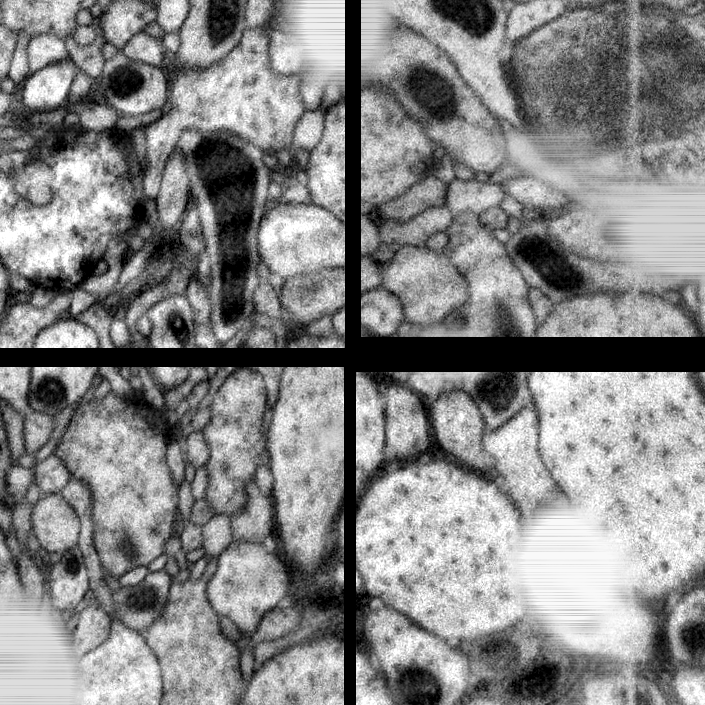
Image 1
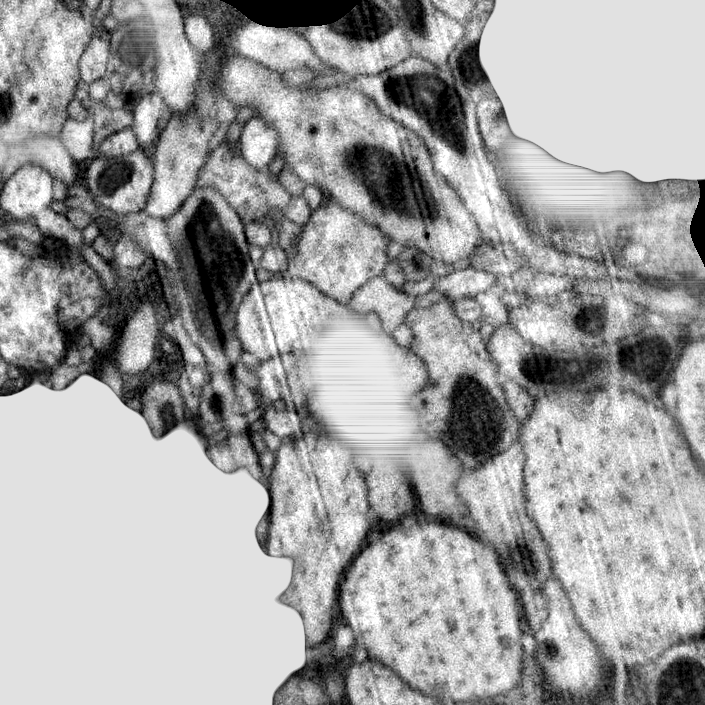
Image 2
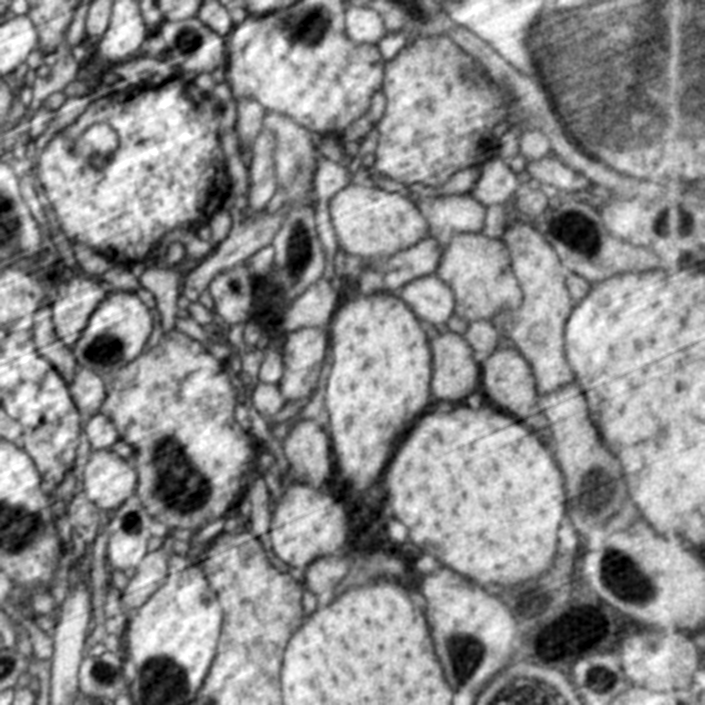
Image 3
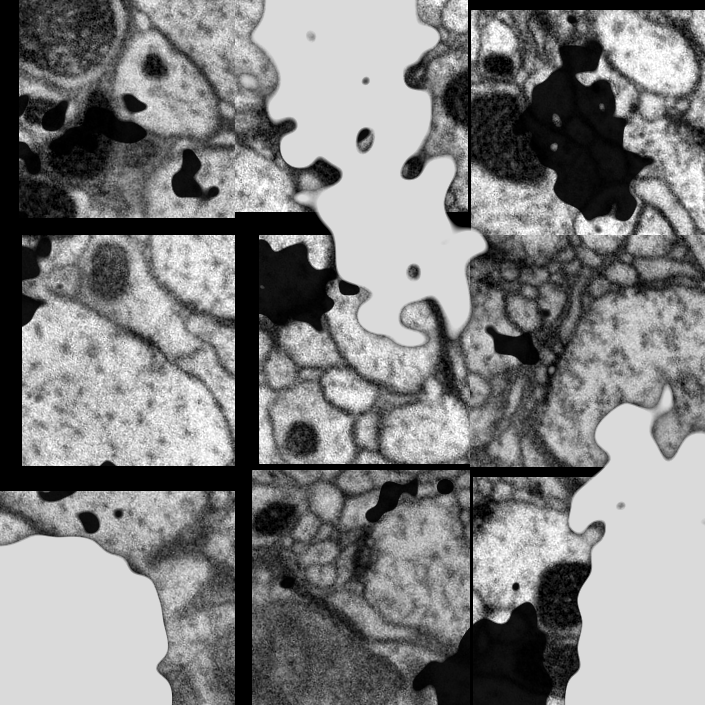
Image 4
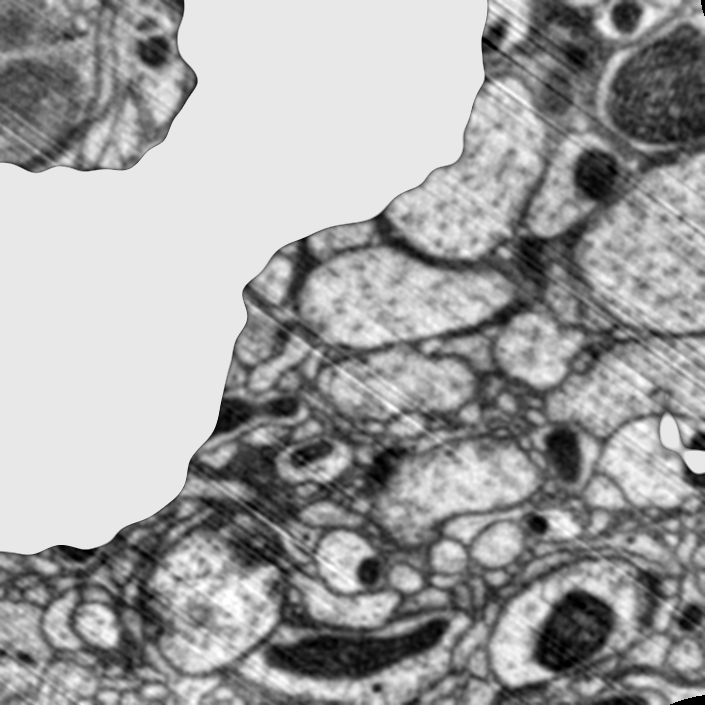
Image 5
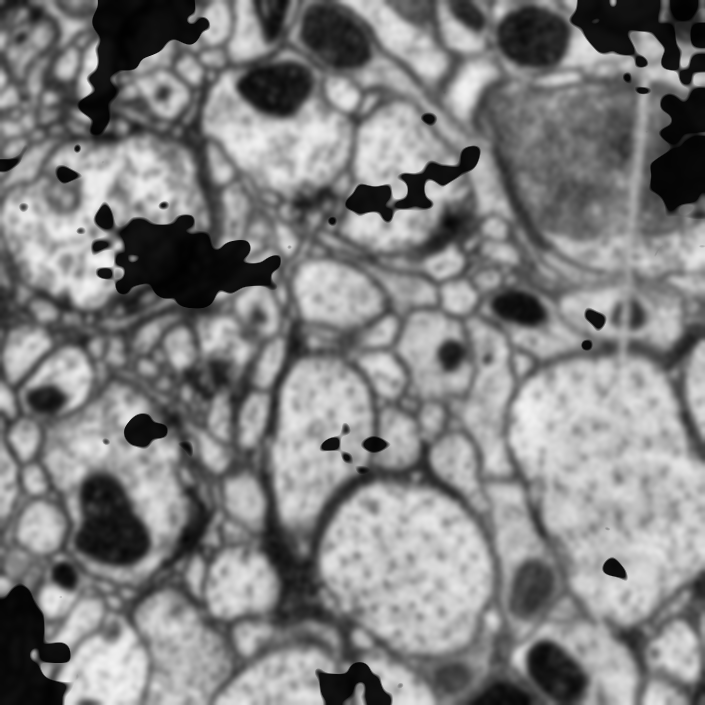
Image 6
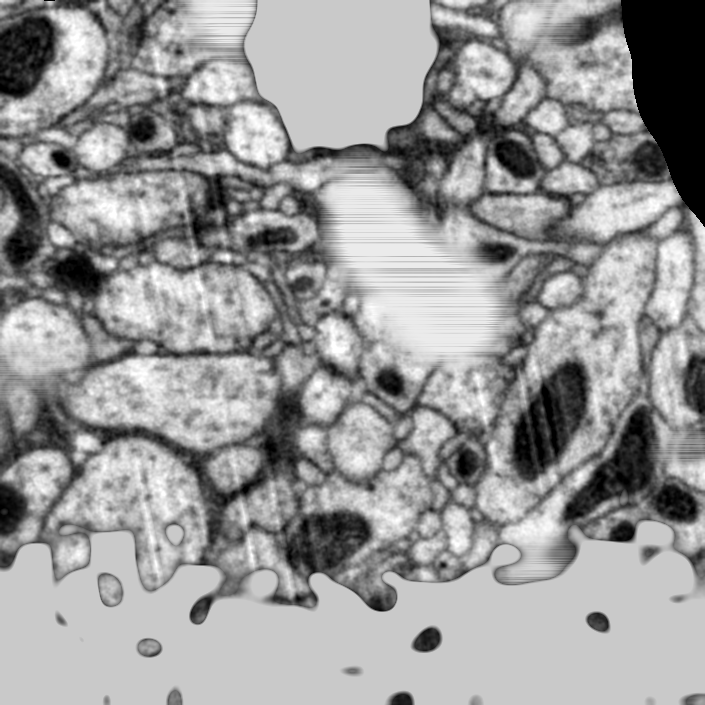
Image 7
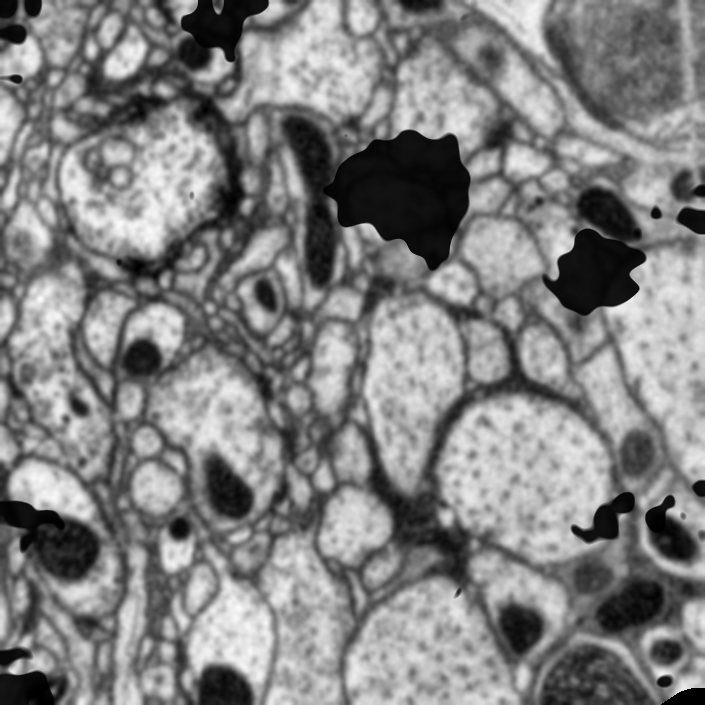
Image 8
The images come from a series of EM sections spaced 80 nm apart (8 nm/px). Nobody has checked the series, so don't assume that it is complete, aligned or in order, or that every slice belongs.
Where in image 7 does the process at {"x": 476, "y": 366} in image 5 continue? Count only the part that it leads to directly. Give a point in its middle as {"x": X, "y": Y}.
{"x": 103, "y": 348}

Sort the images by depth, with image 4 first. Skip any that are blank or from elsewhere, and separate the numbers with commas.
4, 6, 3, 8, 1, 5, 2, 7

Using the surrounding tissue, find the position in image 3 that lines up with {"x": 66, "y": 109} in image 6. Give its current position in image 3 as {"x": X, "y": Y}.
{"x": 100, "y": 61}

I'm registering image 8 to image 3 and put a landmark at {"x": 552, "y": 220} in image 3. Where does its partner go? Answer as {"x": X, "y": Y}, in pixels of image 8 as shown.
{"x": 576, "y": 194}

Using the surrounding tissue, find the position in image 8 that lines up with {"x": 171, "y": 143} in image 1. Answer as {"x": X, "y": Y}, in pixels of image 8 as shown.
{"x": 243, "y": 118}

